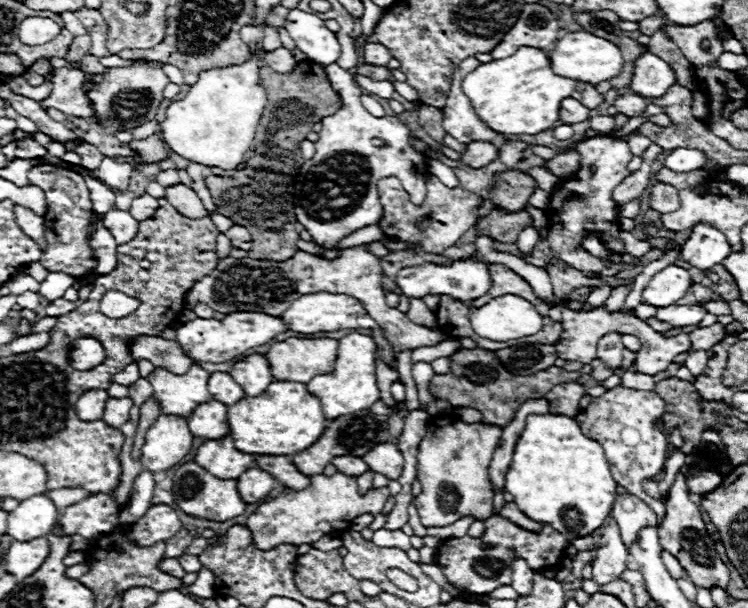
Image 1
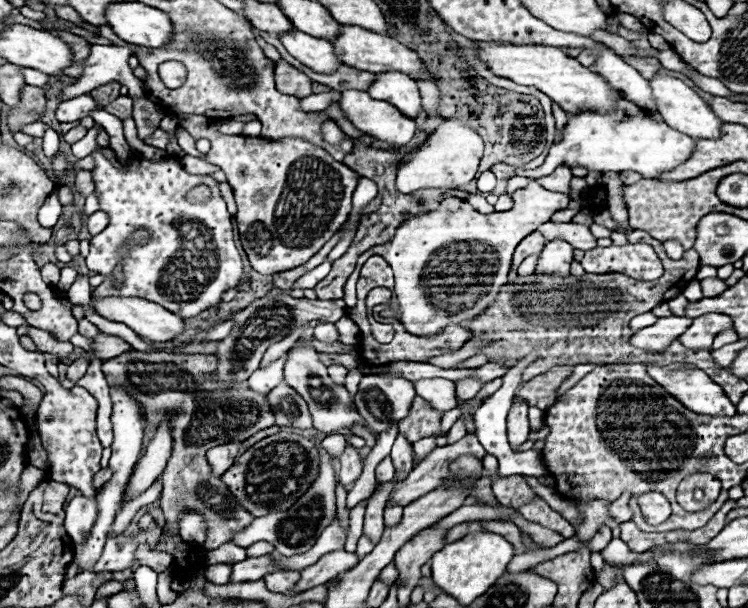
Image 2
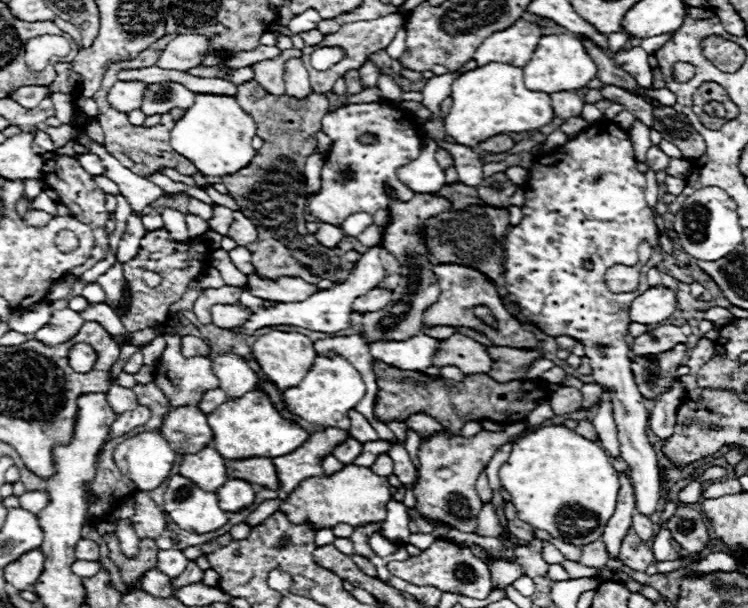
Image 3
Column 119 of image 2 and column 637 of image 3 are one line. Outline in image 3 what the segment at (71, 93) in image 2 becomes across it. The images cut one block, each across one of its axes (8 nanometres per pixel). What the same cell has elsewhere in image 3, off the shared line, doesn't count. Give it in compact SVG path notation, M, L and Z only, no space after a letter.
M640 46L636 48L622 48L614 54L614 62L624 68L628 74L632 74L636 78L636 82L642 88L652 88L654 82L654 74L652 74L652 66L648 64L648 54Z

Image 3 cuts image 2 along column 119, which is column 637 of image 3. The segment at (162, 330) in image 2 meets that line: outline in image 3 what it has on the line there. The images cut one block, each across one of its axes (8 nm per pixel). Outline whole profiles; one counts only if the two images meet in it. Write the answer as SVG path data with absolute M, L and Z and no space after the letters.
M652 286L630 306L630 322L658 324L676 310L676 294L666 286Z

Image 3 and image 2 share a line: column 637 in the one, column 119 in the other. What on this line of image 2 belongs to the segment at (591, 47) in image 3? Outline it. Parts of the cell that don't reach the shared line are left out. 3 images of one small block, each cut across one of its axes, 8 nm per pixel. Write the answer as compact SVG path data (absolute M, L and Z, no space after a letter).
M110 82L110 84L98 86L98 88L92 90L90 94L92 94L92 98L94 98L98 104L104 104L104 102L108 104L108 102L112 102L114 98L120 96L120 84L118 84L118 82Z

